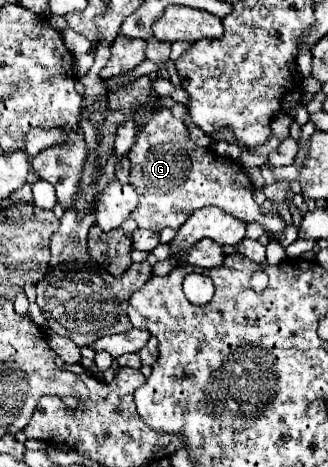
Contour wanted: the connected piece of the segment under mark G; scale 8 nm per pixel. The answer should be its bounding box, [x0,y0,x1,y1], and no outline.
[128,108,284,236]

